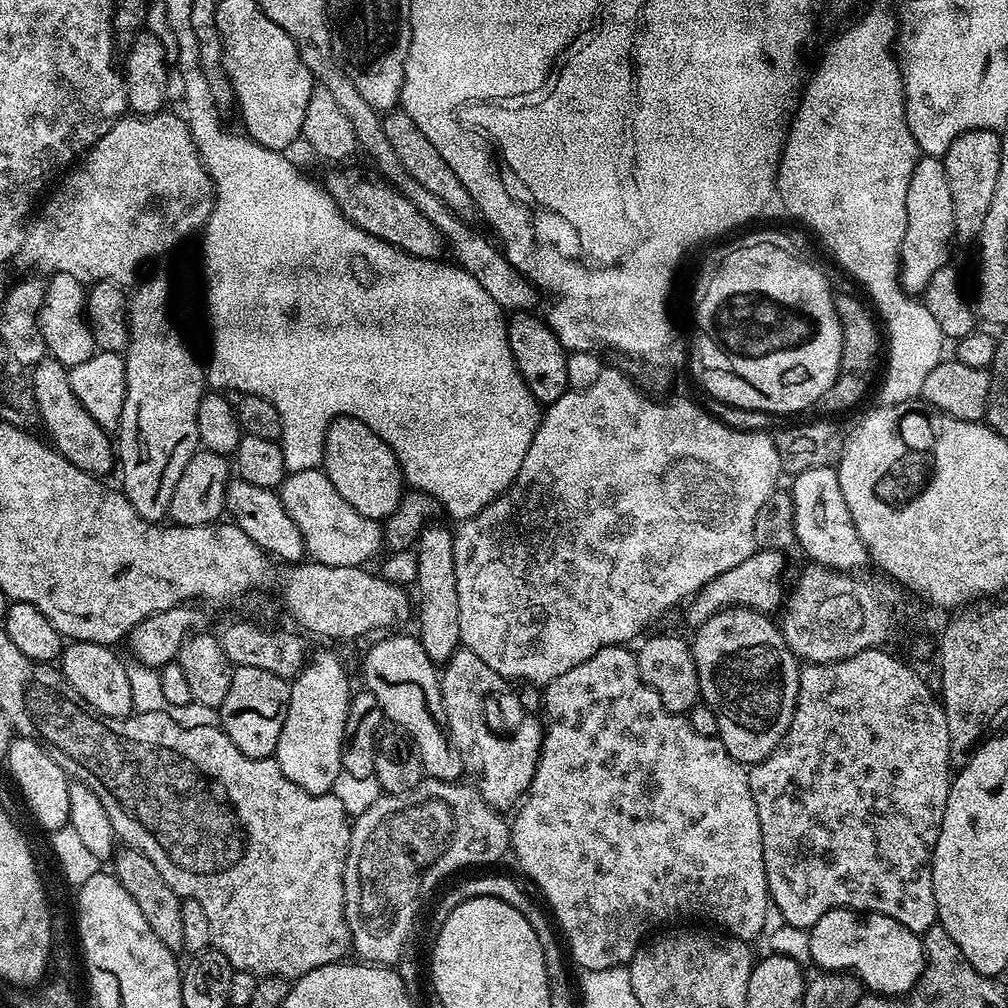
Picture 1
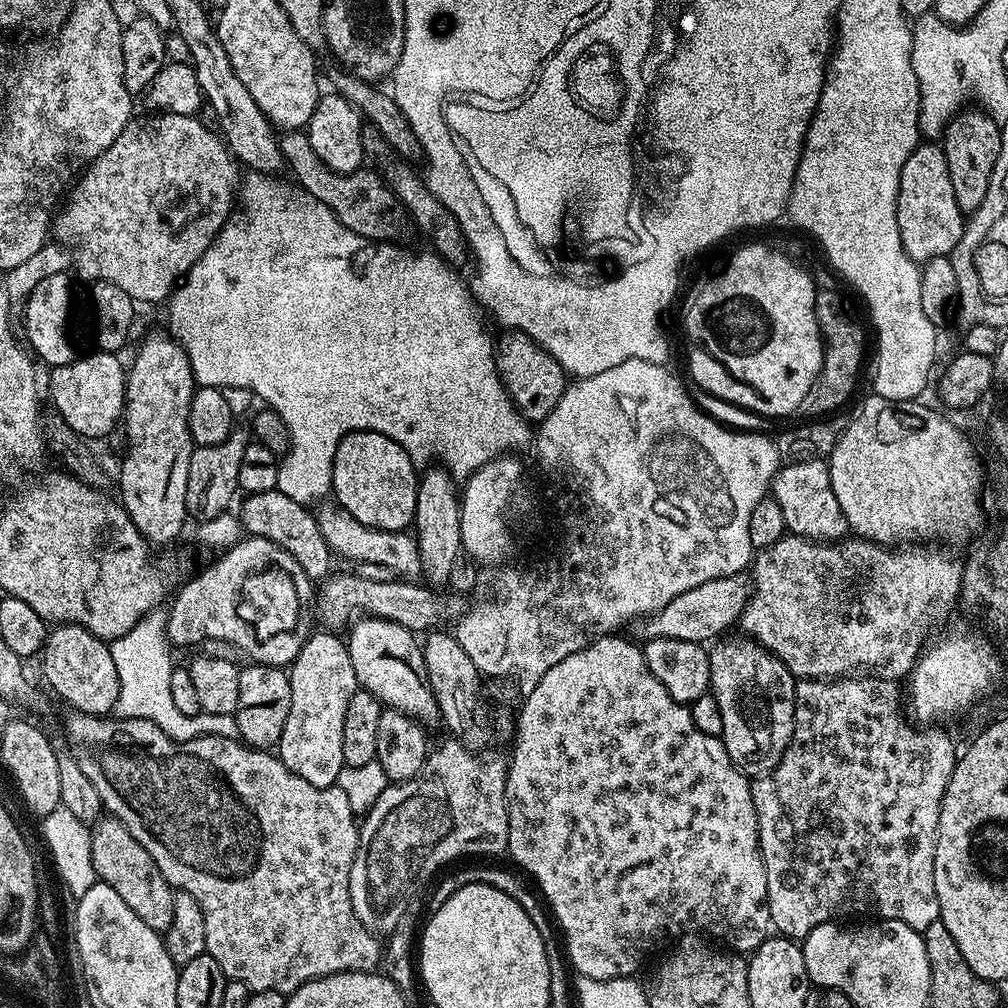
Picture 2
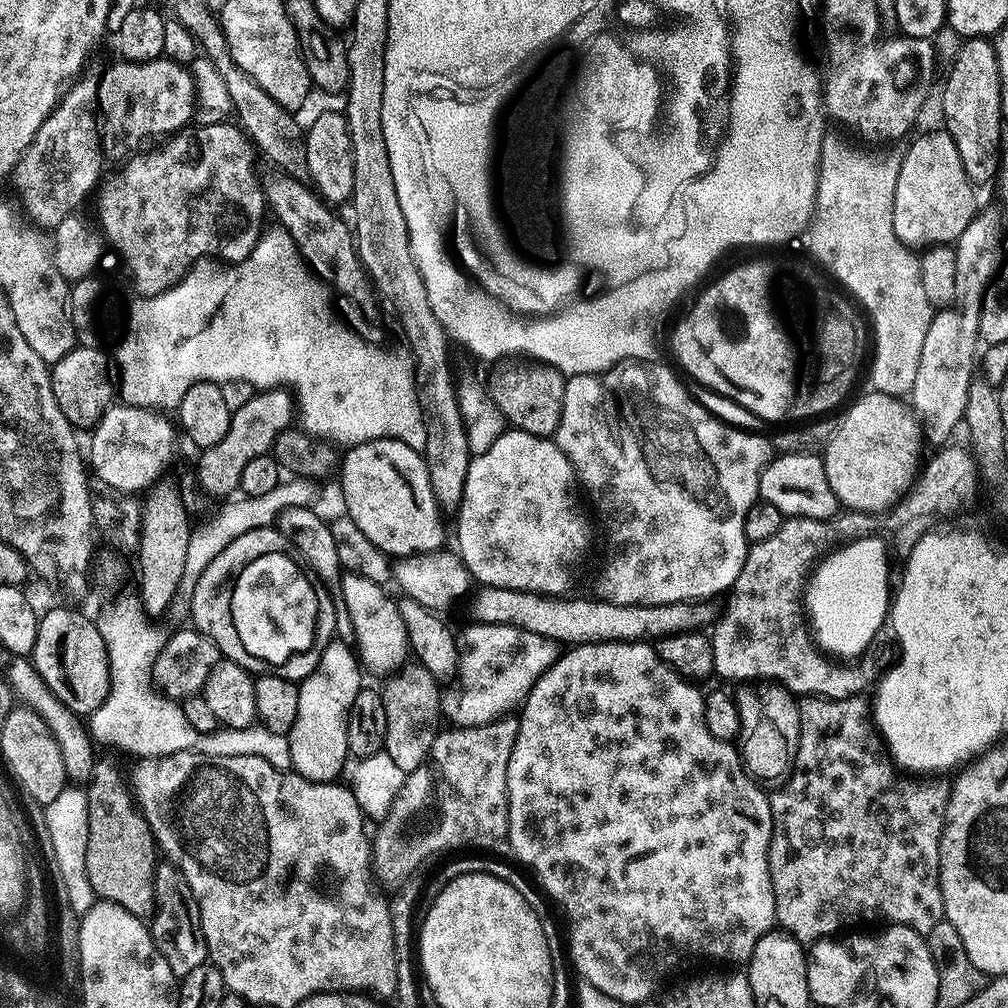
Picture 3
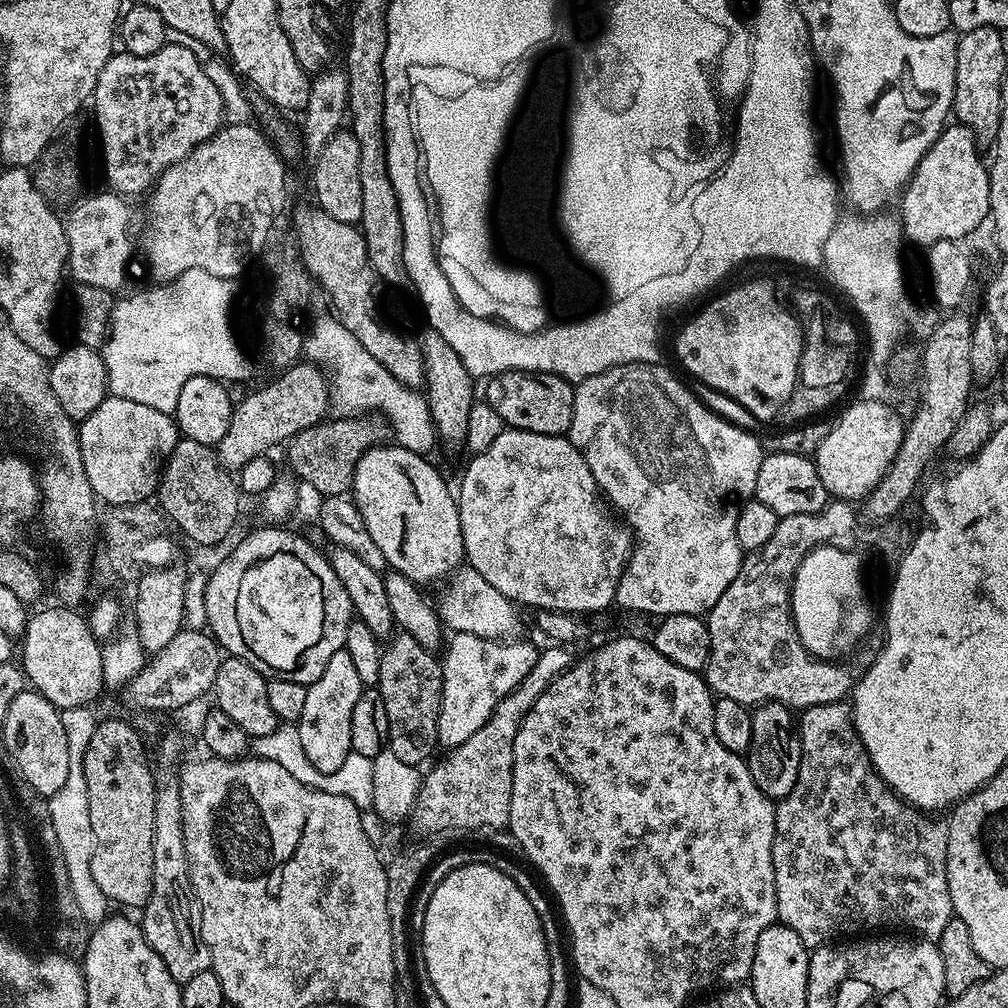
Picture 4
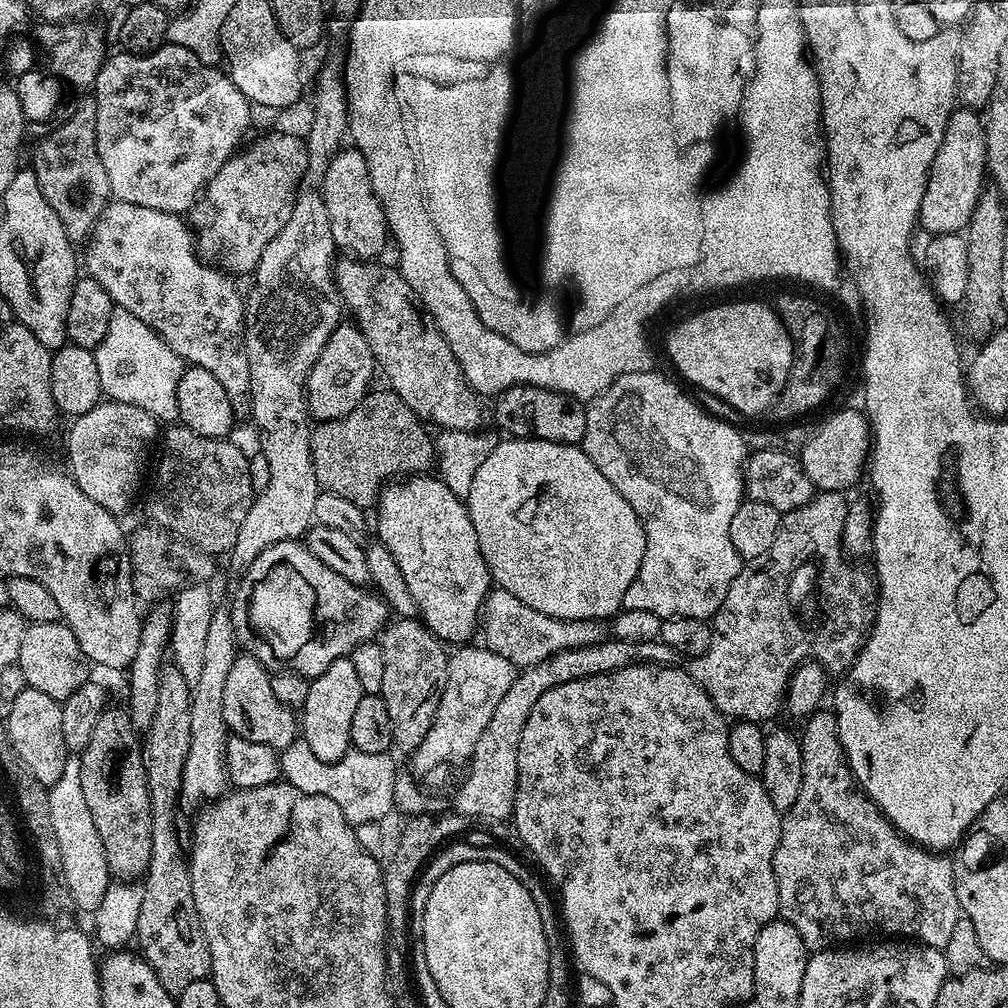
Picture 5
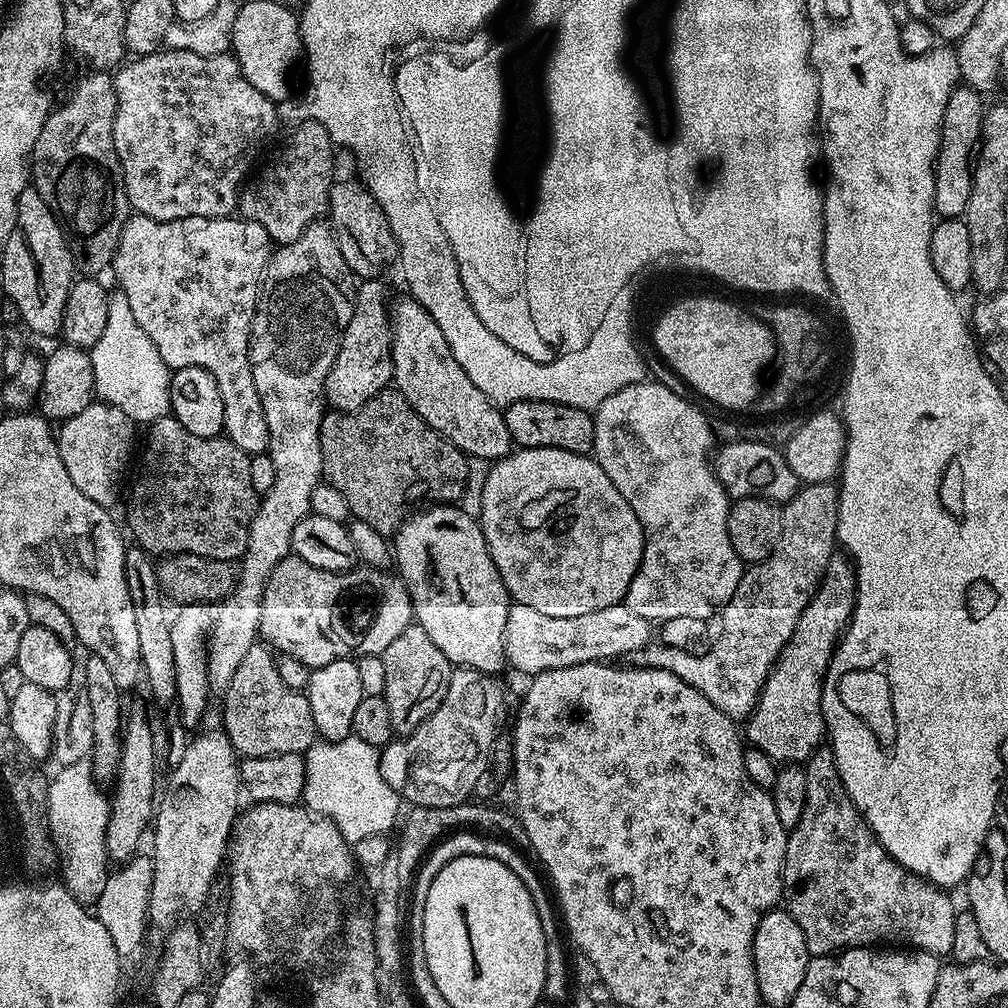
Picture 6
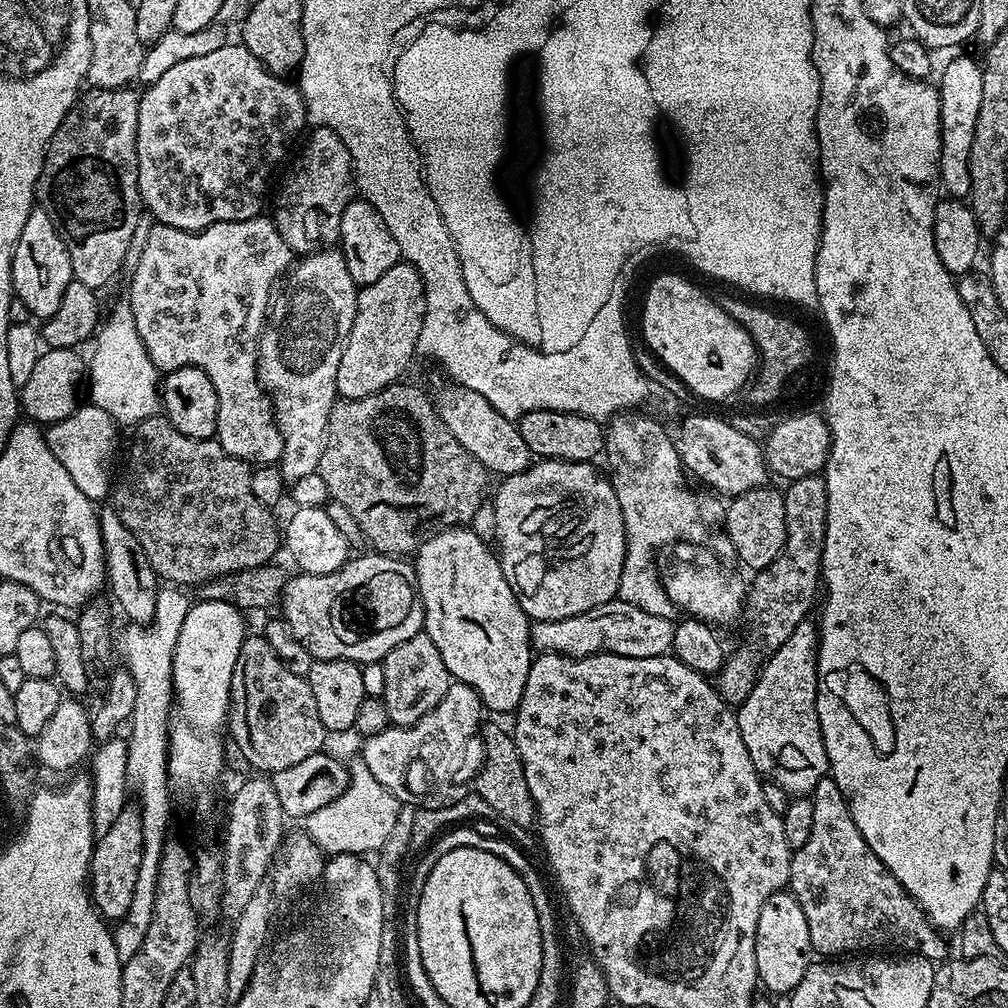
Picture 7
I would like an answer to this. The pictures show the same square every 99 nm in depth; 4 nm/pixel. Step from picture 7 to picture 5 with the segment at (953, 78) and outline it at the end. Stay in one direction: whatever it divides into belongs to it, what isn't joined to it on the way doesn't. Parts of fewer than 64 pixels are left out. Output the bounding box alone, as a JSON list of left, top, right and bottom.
[918,106,987,234]

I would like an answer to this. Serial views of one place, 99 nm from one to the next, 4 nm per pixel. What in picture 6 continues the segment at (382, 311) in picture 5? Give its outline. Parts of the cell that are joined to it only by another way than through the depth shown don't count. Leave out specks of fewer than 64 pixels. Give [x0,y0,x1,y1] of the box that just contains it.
[390,294,514,462]

